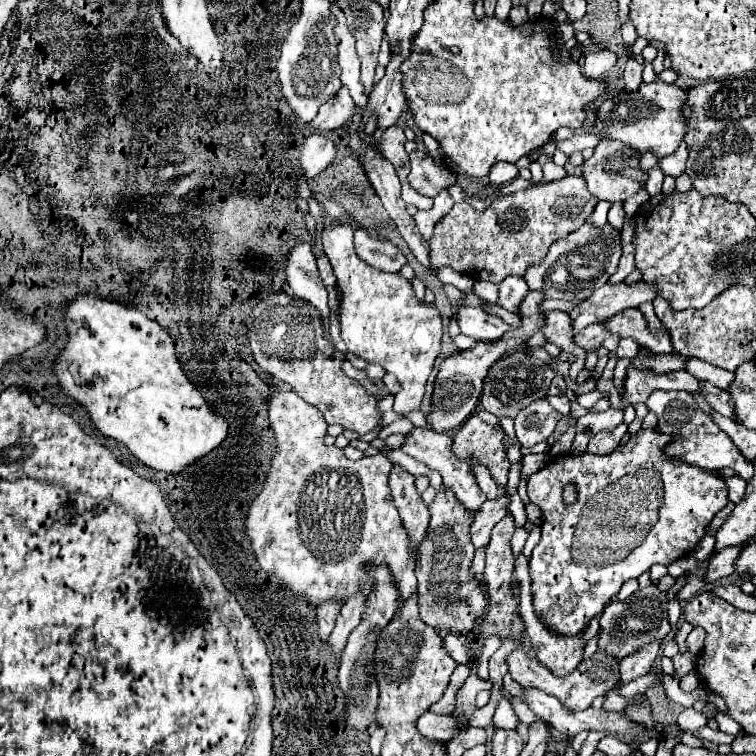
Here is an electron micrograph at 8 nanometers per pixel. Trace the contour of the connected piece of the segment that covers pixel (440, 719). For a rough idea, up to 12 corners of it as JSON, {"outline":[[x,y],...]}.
{"outline":[[427,711],[417,721],[419,732],[449,741],[460,728],[451,715]]}

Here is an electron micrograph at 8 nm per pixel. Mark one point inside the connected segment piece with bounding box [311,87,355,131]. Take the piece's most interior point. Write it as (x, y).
(336, 113)

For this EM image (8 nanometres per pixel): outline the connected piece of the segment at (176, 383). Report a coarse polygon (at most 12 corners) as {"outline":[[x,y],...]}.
{"outline":[[65,309],[61,391],[143,465],[181,473],[229,423],[137,309]]}

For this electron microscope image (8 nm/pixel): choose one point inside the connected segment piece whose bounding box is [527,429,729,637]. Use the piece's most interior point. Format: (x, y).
(569, 588)

